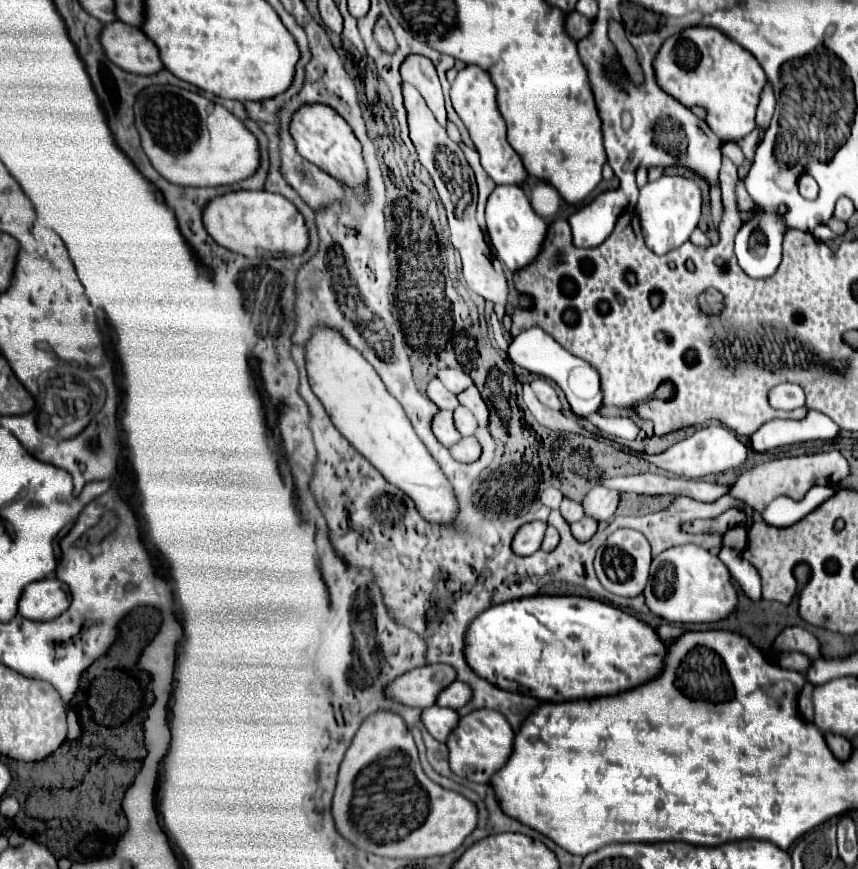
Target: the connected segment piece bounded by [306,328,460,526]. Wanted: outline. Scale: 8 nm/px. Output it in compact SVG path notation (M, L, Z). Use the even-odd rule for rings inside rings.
M318 328L306 352L310 386L340 434L386 478L386 482L402 490L414 502L426 522L450 526L460 514L454 488L424 442L416 436L398 400L390 396L380 376L376 376L376 370L360 352L354 352L338 332L332 332L332 328Z

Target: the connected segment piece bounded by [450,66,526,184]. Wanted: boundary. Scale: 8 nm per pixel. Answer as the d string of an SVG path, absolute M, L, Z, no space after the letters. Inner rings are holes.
M466 66L464 70L460 70L456 76L456 82L452 84L450 98L452 98L452 106L454 106L456 114L462 118L462 122L466 124L466 128L470 132L470 138L480 154L482 166L488 172L488 176L496 184L524 182L526 170L522 166L520 156L506 140L506 124L504 124L504 118L500 116L500 112L496 110L496 88L494 88L488 72L476 68L476 66Z

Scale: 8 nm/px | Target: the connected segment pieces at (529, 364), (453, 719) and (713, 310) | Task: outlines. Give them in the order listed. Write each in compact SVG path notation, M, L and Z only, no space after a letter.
M530 328L522 334L518 334L510 348L508 348L508 356L514 364L526 368L528 372L534 372L534 374L540 374L544 378L550 378L554 380L566 394L570 406L572 406L572 412L576 416L588 416L592 414L592 388L600 388L600 376L598 372L588 364L584 362L582 358L576 358L574 354L570 354L568 350L564 350L550 334L546 334L542 328Z
M432 706L422 712L422 720L428 728L428 732L442 744L448 742L448 736L454 732L458 726L458 712L452 708L442 708L442 706Z
M705 292L700 296L699 304L702 311L703 305L705 305L703 299L706 299L706 309L708 310L708 315L719 315L724 308L723 296L719 292L714 295Z

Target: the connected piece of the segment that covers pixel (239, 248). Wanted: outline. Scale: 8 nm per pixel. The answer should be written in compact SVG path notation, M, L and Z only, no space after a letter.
M266 190L260 192L230 192L214 198L204 210L204 226L208 234L224 248L242 256L280 258L302 254L308 244L308 228L302 212L284 196Z

